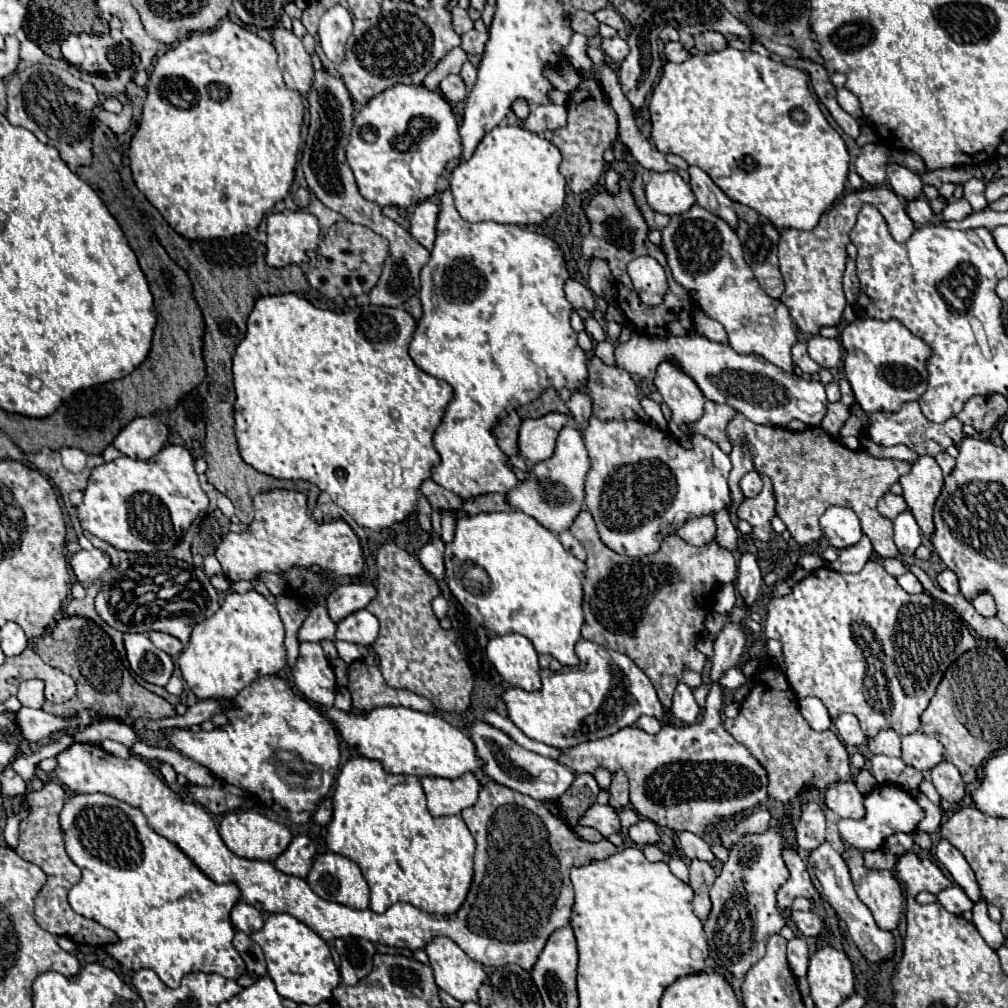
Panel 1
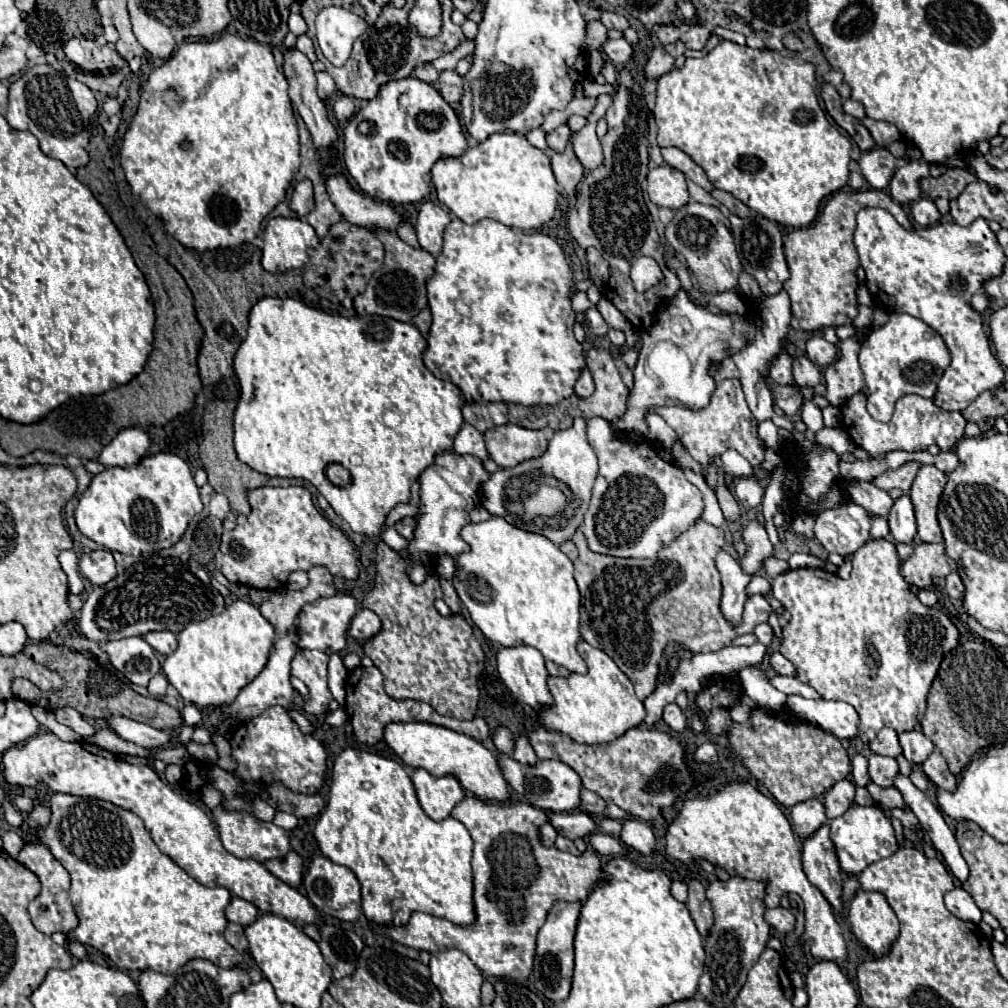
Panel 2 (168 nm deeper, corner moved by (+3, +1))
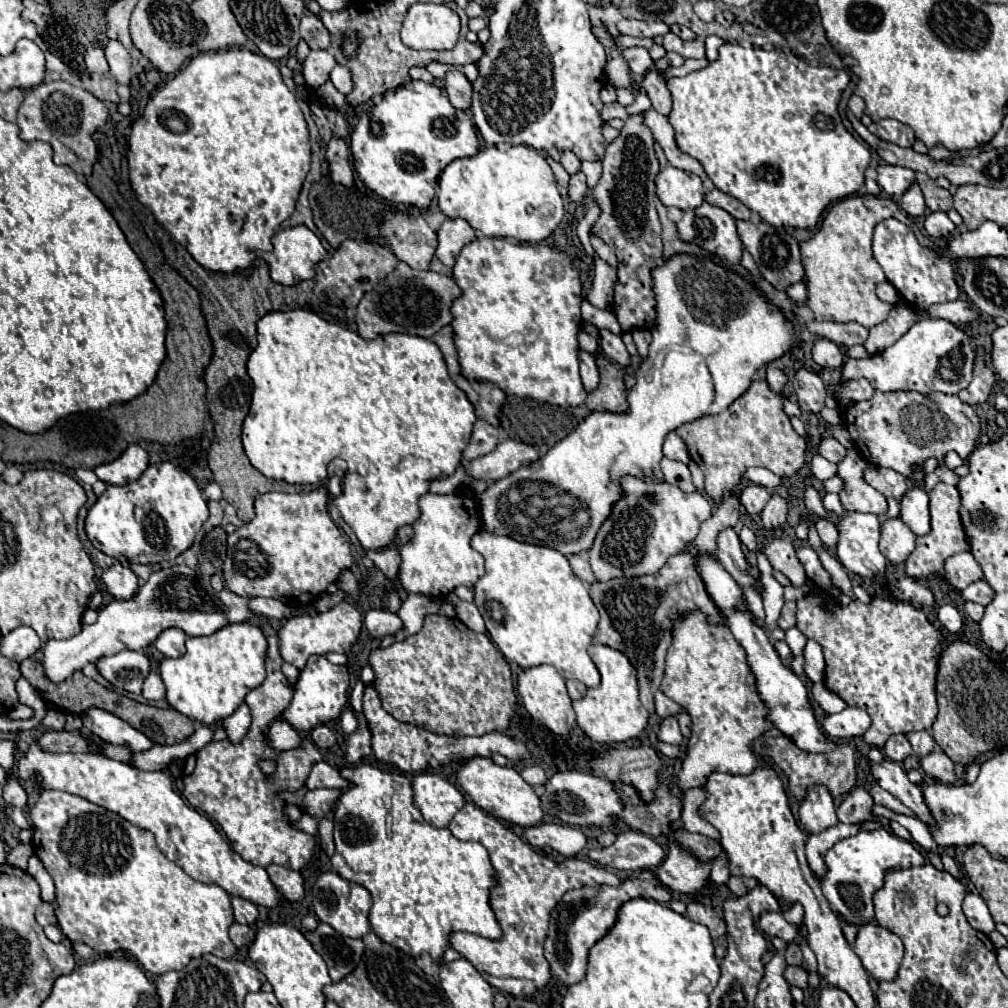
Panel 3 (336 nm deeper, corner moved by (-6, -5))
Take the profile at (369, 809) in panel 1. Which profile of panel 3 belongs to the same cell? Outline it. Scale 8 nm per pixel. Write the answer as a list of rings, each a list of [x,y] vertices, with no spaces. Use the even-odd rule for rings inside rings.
[[[361,764],[341,770],[341,776],[349,780],[349,788],[343,792],[335,808],[337,852],[331,858],[331,864],[333,872],[341,878],[357,882],[369,890],[373,898],[369,912],[373,932],[383,942],[413,958],[429,954],[435,964],[441,964],[441,958],[449,948],[449,934],[453,932],[469,932],[487,940],[499,940],[503,932],[489,904],[491,890],[497,884],[497,874],[487,850],[479,842],[457,840],[447,828],[437,830],[429,826],[413,806],[413,788],[403,774],[383,772],[371,764]]]

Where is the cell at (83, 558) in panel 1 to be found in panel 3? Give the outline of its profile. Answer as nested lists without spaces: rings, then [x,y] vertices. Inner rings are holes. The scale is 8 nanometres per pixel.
[[[115,562],[109,570],[103,572],[103,582],[107,590],[119,600],[131,600],[139,590],[139,582],[133,570],[123,568],[119,562]]]

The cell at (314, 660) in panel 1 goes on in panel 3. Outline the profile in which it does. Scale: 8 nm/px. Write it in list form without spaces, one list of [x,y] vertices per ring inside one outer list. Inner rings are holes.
[[[313,656],[307,660],[307,666],[301,670],[297,682],[293,684],[295,694],[289,708],[283,712],[283,718],[297,732],[311,732],[315,726],[331,722],[341,714],[341,708],[347,702],[347,688],[349,688],[349,674],[345,666],[335,666],[327,662],[325,656]]]

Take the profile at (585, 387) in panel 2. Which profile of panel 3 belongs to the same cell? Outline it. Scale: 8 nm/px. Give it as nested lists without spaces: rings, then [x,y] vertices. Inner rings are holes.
[[[579,350],[579,372],[581,372],[581,380],[583,380],[585,390],[587,392],[595,390],[599,384],[599,374],[597,374],[595,358],[585,350]]]

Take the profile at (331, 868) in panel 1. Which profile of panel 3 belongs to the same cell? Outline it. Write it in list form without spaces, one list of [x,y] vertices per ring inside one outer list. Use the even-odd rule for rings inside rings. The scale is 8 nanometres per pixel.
[[[325,872],[317,878],[313,884],[313,908],[321,922],[329,924],[333,930],[337,930],[341,936],[349,938],[363,938],[371,926],[369,926],[369,908],[371,908],[371,894],[349,880],[343,880],[335,872]]]

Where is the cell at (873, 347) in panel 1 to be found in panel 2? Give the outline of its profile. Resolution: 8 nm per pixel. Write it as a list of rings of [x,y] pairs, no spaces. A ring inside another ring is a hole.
[[[890,314],[884,326],[872,328],[860,346],[860,368],[866,380],[866,408],[872,418],[888,422],[892,418],[896,402],[906,394],[918,394],[922,398],[932,398],[936,384],[950,364],[950,352],[932,328],[910,314]]]

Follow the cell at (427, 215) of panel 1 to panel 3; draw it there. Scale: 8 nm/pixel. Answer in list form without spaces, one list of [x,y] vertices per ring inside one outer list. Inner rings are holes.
[[[455,218],[455,220],[445,220],[443,226],[437,232],[439,236],[439,246],[437,246],[437,258],[445,264],[445,266],[455,266],[455,260],[461,252],[461,248],[469,242],[473,242],[477,238],[475,230],[469,226],[469,222],[465,222],[463,218]]]

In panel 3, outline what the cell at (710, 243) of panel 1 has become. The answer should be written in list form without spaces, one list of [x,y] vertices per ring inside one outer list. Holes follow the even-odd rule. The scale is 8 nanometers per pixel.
[[[703,202],[695,210],[685,210],[677,228],[681,240],[693,242],[731,264],[741,260],[743,244],[737,234],[735,218],[723,208]]]

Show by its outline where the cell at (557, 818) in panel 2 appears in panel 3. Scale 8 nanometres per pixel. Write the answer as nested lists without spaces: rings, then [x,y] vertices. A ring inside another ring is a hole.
[[[545,822],[537,828],[527,828],[521,832],[521,838],[531,846],[539,846],[539,848],[551,846],[565,858],[577,856],[585,846],[585,836],[577,828],[555,822]]]

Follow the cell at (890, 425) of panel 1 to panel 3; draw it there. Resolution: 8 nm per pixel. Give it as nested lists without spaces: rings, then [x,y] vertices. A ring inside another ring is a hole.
[[[875,392],[873,398],[847,408],[845,426],[869,464],[891,468],[903,476],[909,476],[915,466],[923,466],[929,458],[935,458],[939,466],[943,466],[947,452],[957,452],[967,460],[979,438],[979,418],[975,410],[957,396],[943,392]]]

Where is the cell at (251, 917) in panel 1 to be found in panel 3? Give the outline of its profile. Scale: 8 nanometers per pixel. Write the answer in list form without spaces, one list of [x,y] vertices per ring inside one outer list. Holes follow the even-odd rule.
[[[233,896],[231,898],[231,904],[233,904],[233,916],[235,916],[235,922],[239,924],[253,924],[257,920],[257,906],[245,898],[237,898]]]

